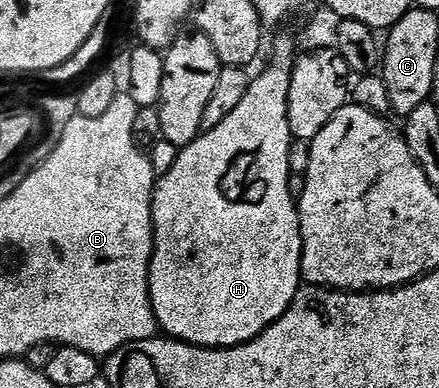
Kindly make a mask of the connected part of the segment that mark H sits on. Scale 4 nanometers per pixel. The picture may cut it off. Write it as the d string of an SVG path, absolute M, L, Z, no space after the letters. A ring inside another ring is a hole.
M279 40L275 44L275 57L270 57L269 63L264 68L262 75L254 77L249 91L240 104L233 109L233 114L217 126L217 130L203 132L191 144L178 149L175 161L171 164L171 169L167 173L160 175L155 181L155 193L151 209L153 210L153 226L155 227L155 249L151 259L151 269L149 270L149 288L151 301L153 302L153 312L157 318L160 329L168 337L181 340L184 344L196 344L198 348L232 348L241 346L257 334L261 334L293 302L293 298L299 293L303 278L303 239L301 238L301 226L299 225L299 210L296 197L291 196L291 167L289 166L289 154L293 137L289 124L289 90L293 61L296 59L296 41Z

